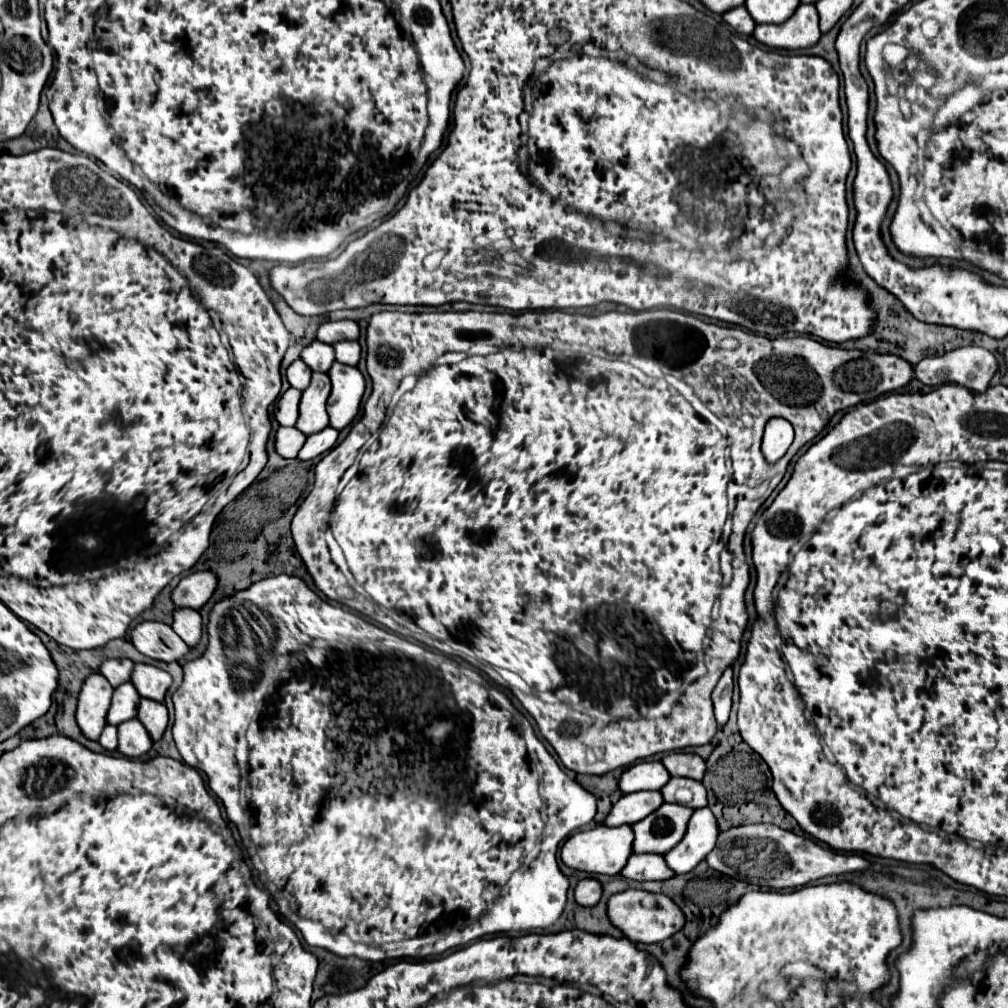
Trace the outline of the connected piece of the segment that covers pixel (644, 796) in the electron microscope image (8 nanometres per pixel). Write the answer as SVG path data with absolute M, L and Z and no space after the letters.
M633 792L619 798L617 804L609 810L607 818L603 820L603 826L623 826L623 824L635 824L655 812L663 804L663 798L659 792Z

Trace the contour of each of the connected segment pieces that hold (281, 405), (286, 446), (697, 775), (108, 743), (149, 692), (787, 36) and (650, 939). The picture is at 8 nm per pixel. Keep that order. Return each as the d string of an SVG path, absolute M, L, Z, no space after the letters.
M289 388L273 406L273 416L279 422L279 426L295 426L297 422L297 402L301 392Z
M279 428L275 434L275 450L283 458L295 458L305 442L305 434L297 428Z
M673 752L673 754L667 754L661 760L661 764L669 772L669 776L681 776L681 778L701 780L703 774L705 774L705 760L701 756L697 756L697 754Z
M105 726L97 742L99 742L105 750L115 750L115 748L117 748L117 728L115 728L115 726Z
M135 664L135 670L131 674L131 682L137 688L141 698L149 698L155 702L163 702L165 692L171 686L171 676L151 664Z
M801 4L785 24L759 24L753 38L777 50L805 50L821 38L815 6Z
M625 890L625 892L613 894L607 902L607 916L609 916L609 922L615 928L619 928L623 936L633 944L663 942L675 932L679 932L681 924L685 924L681 910L677 910L677 904L671 898L667 898L665 894L651 894L645 890Z

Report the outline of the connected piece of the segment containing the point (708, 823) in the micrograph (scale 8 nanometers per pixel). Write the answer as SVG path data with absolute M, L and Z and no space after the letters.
M709 808L695 810L689 818L685 838L665 854L665 864L675 874L691 872L713 848L717 842L717 820Z

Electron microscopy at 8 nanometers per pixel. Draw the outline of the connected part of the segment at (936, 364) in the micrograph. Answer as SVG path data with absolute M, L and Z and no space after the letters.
M965 346L943 356L923 358L915 366L915 378L929 386L953 382L969 390L983 392L989 386L995 370L997 360L989 350L979 346Z

